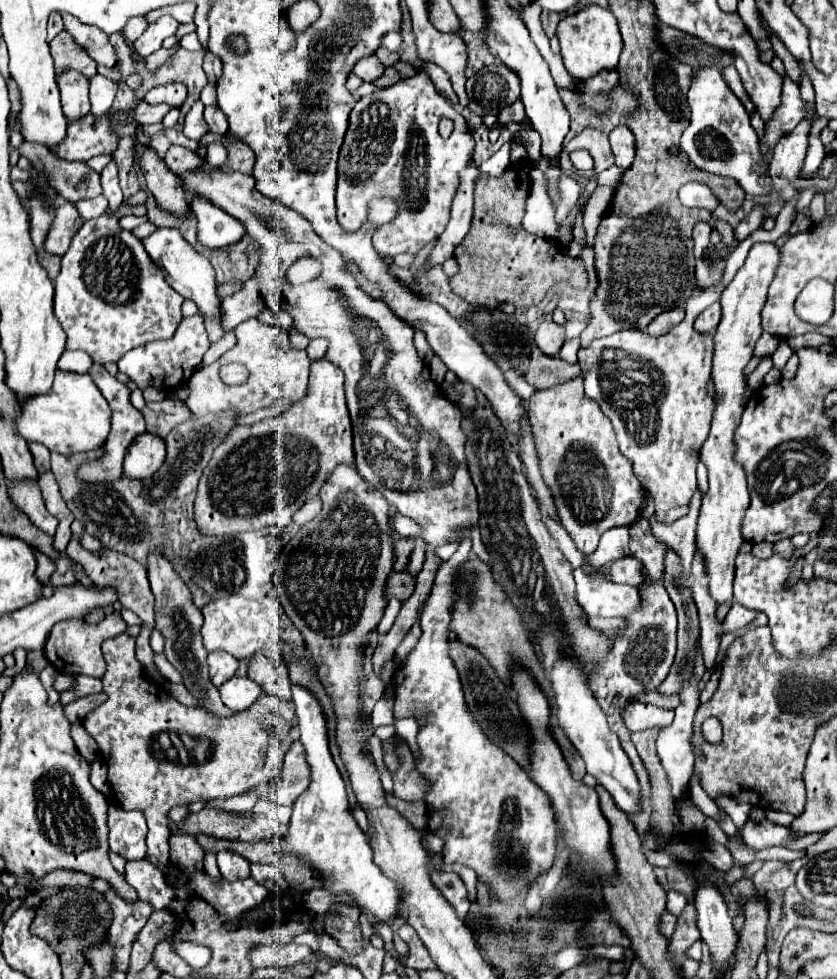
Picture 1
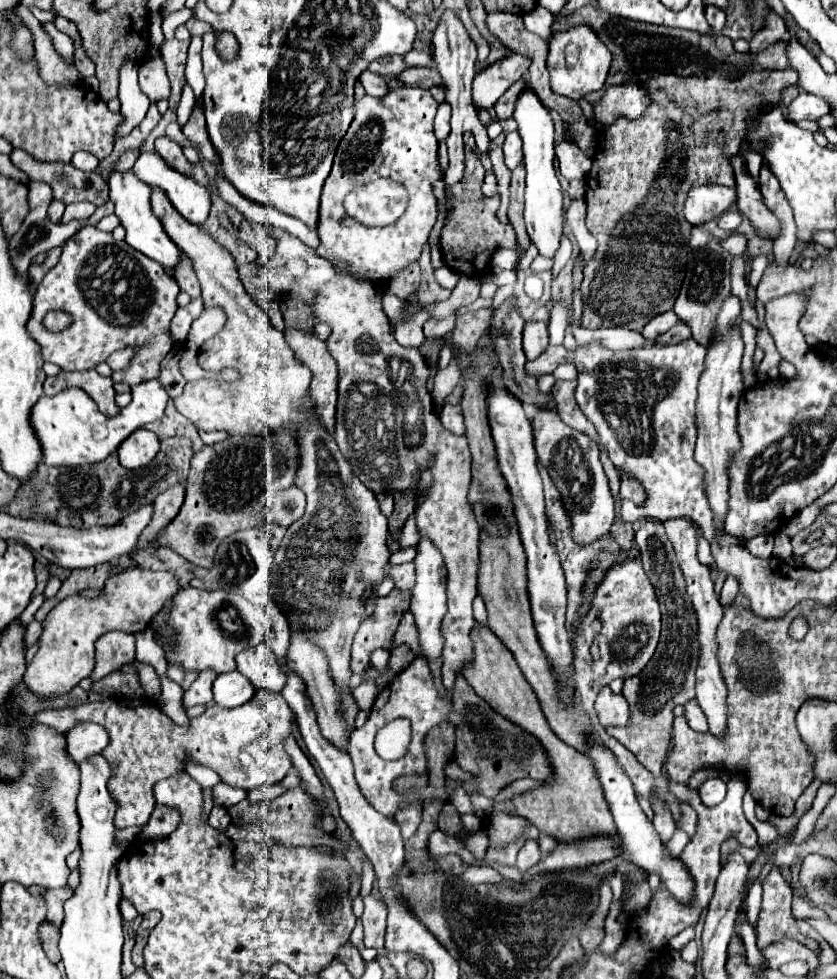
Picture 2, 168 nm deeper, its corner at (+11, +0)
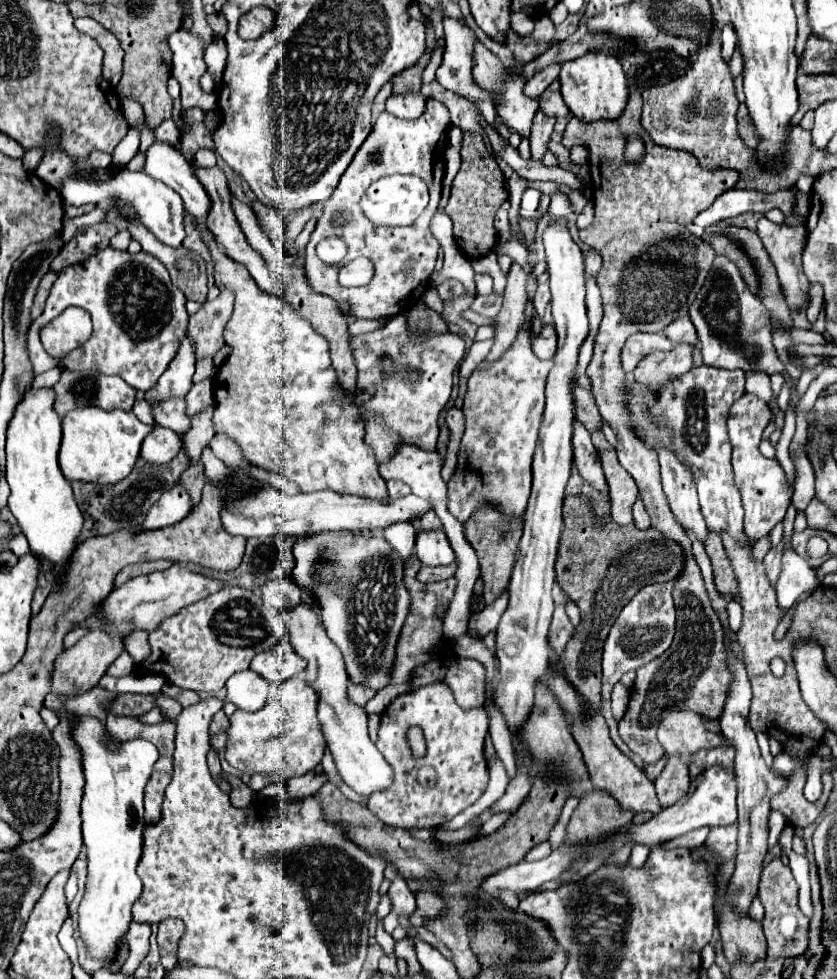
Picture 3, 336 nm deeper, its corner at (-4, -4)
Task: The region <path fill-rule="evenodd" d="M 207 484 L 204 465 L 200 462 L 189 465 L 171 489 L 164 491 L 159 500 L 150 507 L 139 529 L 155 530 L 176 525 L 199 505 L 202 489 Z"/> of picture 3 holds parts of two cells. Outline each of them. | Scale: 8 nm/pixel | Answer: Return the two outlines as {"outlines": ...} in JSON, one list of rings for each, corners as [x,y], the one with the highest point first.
{"outlines":[[[[200,462],[189,465],[188,469],[182,473],[180,483],[189,494],[192,507],[194,508],[196,505],[199,505],[202,489],[207,484],[204,465]]],[[[176,481],[171,489],[164,491],[159,500],[150,507],[148,515],[139,525],[139,529],[155,530],[176,525],[188,516],[193,510],[191,498],[182,487],[180,481]]]]}

